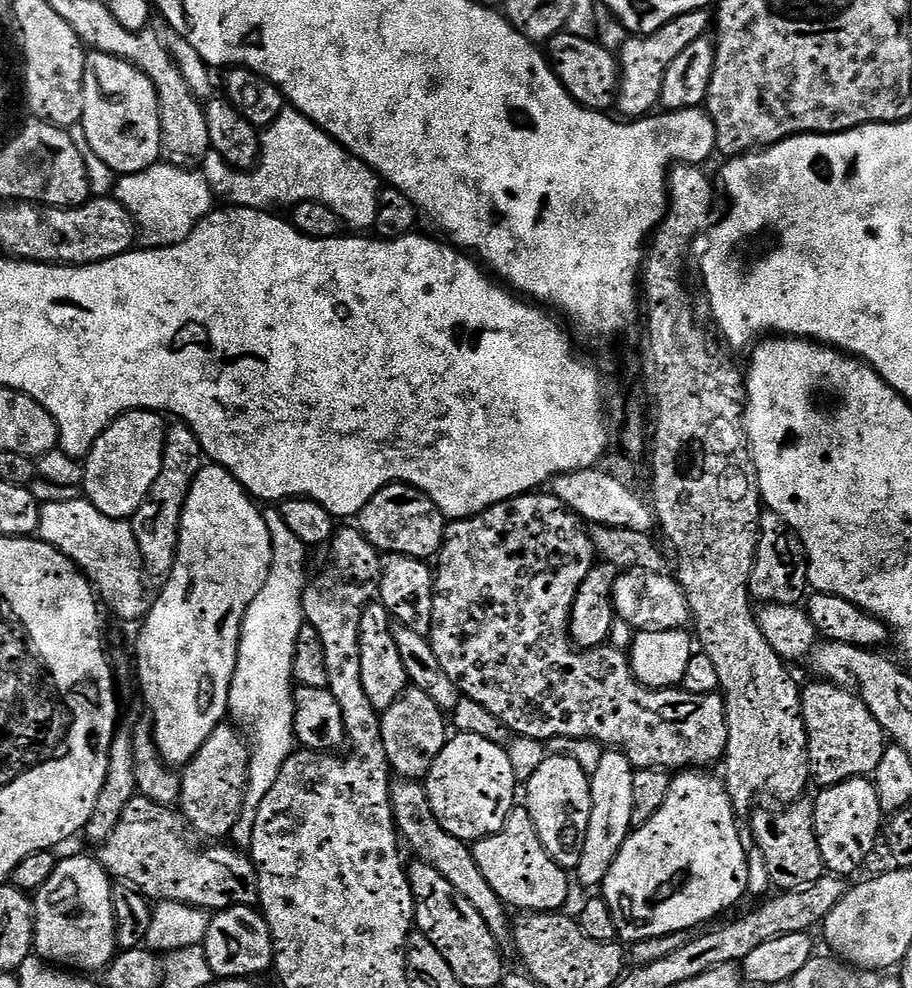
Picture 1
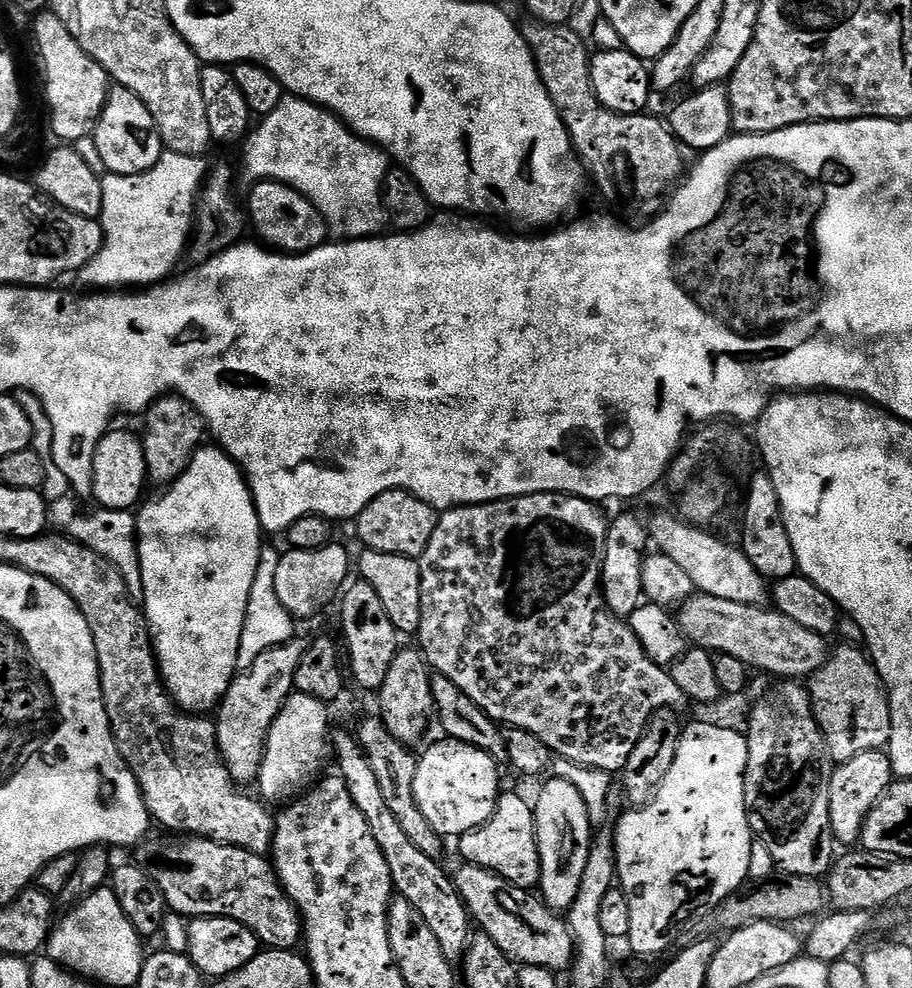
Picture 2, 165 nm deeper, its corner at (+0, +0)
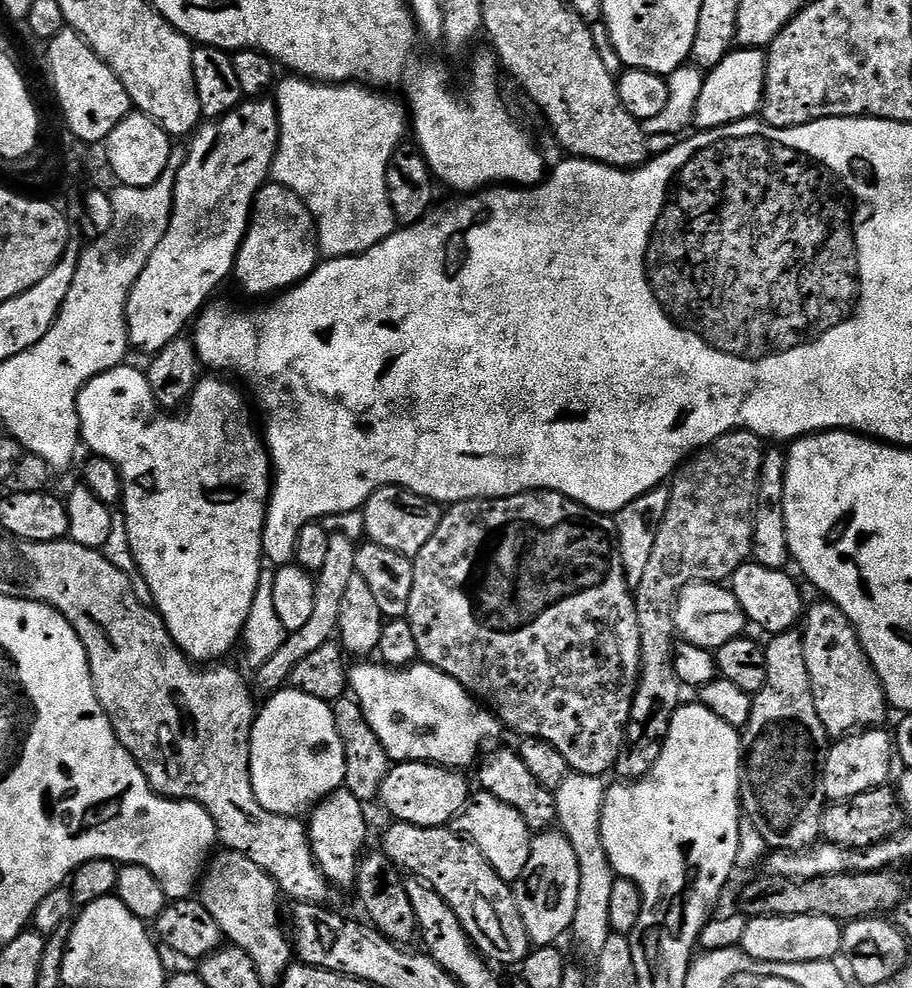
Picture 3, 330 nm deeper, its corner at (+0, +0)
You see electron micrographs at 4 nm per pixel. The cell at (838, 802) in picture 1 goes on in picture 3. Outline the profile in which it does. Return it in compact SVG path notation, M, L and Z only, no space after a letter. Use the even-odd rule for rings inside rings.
M880 726L861 730L837 739L829 747L822 773L822 787L829 801L853 800L858 798L858 794L866 794L889 783L892 760L894 764L894 736L891 731L883 732L884 730Z

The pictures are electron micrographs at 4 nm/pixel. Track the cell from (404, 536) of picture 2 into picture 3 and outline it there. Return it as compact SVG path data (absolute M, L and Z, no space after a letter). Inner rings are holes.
M379 488L373 496L364 503L364 521L366 522L366 537L371 543L382 546L386 550L394 550L394 554L402 554L414 558L434 538L434 530L442 522L445 509L435 500L414 494L408 488Z

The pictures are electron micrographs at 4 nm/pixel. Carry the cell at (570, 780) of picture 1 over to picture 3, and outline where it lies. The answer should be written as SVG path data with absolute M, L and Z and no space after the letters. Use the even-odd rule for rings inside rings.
M549 830L532 837L530 862L526 862L526 870L519 880L515 881L514 891L516 905L522 914L522 922L526 922L529 941L536 946L552 946L557 943L563 932L567 933L574 922L574 910L578 910L578 858L574 854L574 846L559 830Z

